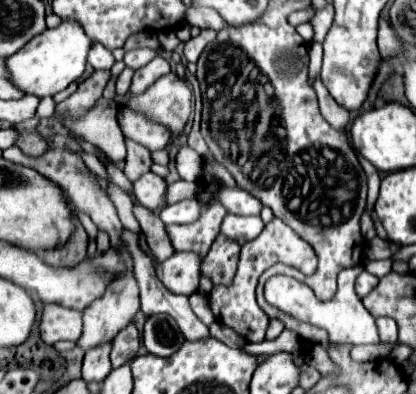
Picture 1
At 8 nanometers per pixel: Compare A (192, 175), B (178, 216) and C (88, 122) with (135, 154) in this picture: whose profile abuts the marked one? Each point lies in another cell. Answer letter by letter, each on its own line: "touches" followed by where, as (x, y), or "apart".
A: apart
B: apart
C: touches (125, 147)

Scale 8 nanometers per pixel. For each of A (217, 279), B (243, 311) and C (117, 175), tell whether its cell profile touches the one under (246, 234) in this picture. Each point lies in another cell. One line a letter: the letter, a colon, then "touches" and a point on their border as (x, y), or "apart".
A: touches (230, 239)
B: touches (254, 237)
C: apart

